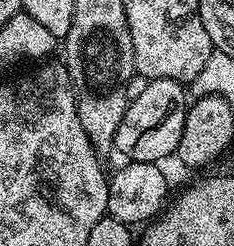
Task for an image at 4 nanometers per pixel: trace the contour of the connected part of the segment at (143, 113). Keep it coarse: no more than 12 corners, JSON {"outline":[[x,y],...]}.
{"outline":[[150,79],[113,146],[131,163],[176,156],[186,88]]}

